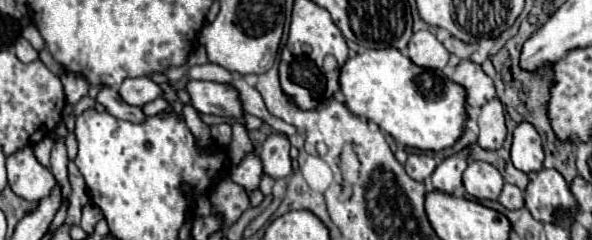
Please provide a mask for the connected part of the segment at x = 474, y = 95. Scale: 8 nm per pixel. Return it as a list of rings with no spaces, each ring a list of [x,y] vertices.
[[[470,59],[460,61],[454,67],[452,79],[466,87],[468,105],[472,105],[472,107],[482,107],[484,103],[488,103],[496,95],[492,79],[482,71],[482,67],[478,63],[474,63]]]

